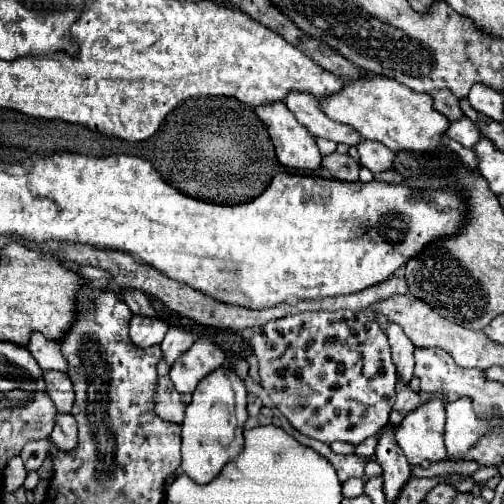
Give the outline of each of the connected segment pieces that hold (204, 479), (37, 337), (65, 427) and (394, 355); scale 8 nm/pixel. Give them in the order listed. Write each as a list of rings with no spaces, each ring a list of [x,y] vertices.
[[[219,367],[215,373],[203,379],[193,401],[187,405],[185,419],[181,423],[181,469],[197,483],[209,483],[217,477],[227,461],[231,461],[243,449],[243,423],[247,421],[247,391],[245,385],[231,369]]]
[[[33,333],[27,349],[31,351],[31,355],[35,357],[35,361],[43,371],[67,373],[67,359],[63,357],[59,343],[47,341],[41,333]]]
[[[57,415],[57,429],[51,433],[51,441],[61,453],[77,449],[77,421],[73,415]]]
[[[377,317],[377,323],[379,323],[381,331],[389,339],[391,359],[393,359],[393,363],[397,367],[397,375],[401,377],[401,381],[409,383],[411,377],[413,377],[413,351],[415,351],[415,347],[411,345],[411,341],[403,333],[403,329],[399,329],[399,325],[387,321],[385,317]]]

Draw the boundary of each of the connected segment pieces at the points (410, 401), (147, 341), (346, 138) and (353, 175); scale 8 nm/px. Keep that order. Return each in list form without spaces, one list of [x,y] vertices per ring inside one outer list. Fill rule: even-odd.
[[[397,381],[397,401],[395,401],[395,405],[393,405],[389,423],[391,423],[393,427],[397,427],[397,425],[405,419],[405,415],[407,415],[409,411],[413,411],[413,409],[417,409],[417,407],[421,407],[421,405],[423,405],[421,397],[419,397],[409,385],[403,385],[401,381]]]
[[[133,315],[131,323],[129,323],[129,339],[133,345],[147,349],[153,345],[159,345],[167,333],[169,325],[163,319],[149,319],[149,317],[139,317]]]
[[[291,93],[291,97],[287,97],[285,105],[297,117],[297,121],[301,125],[305,125],[309,129],[309,133],[313,133],[315,137],[331,139],[335,143],[345,143],[349,147],[357,147],[363,141],[363,137],[359,137],[359,133],[353,127],[329,119],[323,113],[317,97],[311,97],[307,93]]]
[[[341,153],[327,155],[323,159],[323,167],[329,169],[331,175],[339,181],[357,181],[359,179],[359,169],[361,169],[361,165],[353,157],[341,155]]]

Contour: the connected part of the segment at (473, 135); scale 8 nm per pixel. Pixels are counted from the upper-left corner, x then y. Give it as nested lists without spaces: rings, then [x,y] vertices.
[[[463,117],[461,121],[451,123],[447,135],[449,135],[451,139],[455,139],[457,143],[461,143],[463,147],[467,147],[467,149],[473,149],[473,147],[481,141],[481,139],[479,139],[479,137],[481,137],[479,127],[477,127],[469,117]]]

